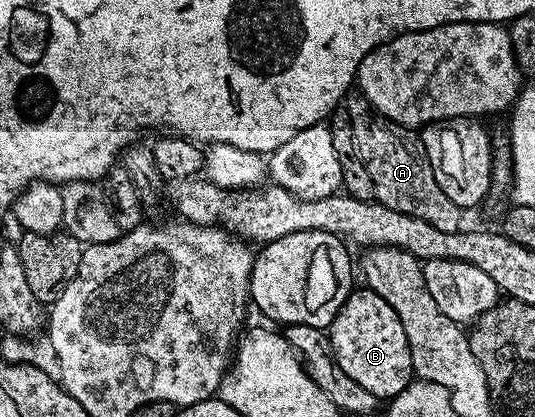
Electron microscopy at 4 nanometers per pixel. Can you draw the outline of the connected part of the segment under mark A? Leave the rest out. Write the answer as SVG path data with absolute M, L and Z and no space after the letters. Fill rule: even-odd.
M348 94L345 109L349 113L353 129L355 154L369 172L369 181L373 181L374 202L396 210L397 213L427 221L429 225L441 229L444 233L460 230L462 223L459 222L465 215L464 208L453 205L453 201L449 201L449 196L443 192L441 185L437 185L437 177L420 140L416 136L414 139L411 136L414 134L408 128L380 115L362 94Z

